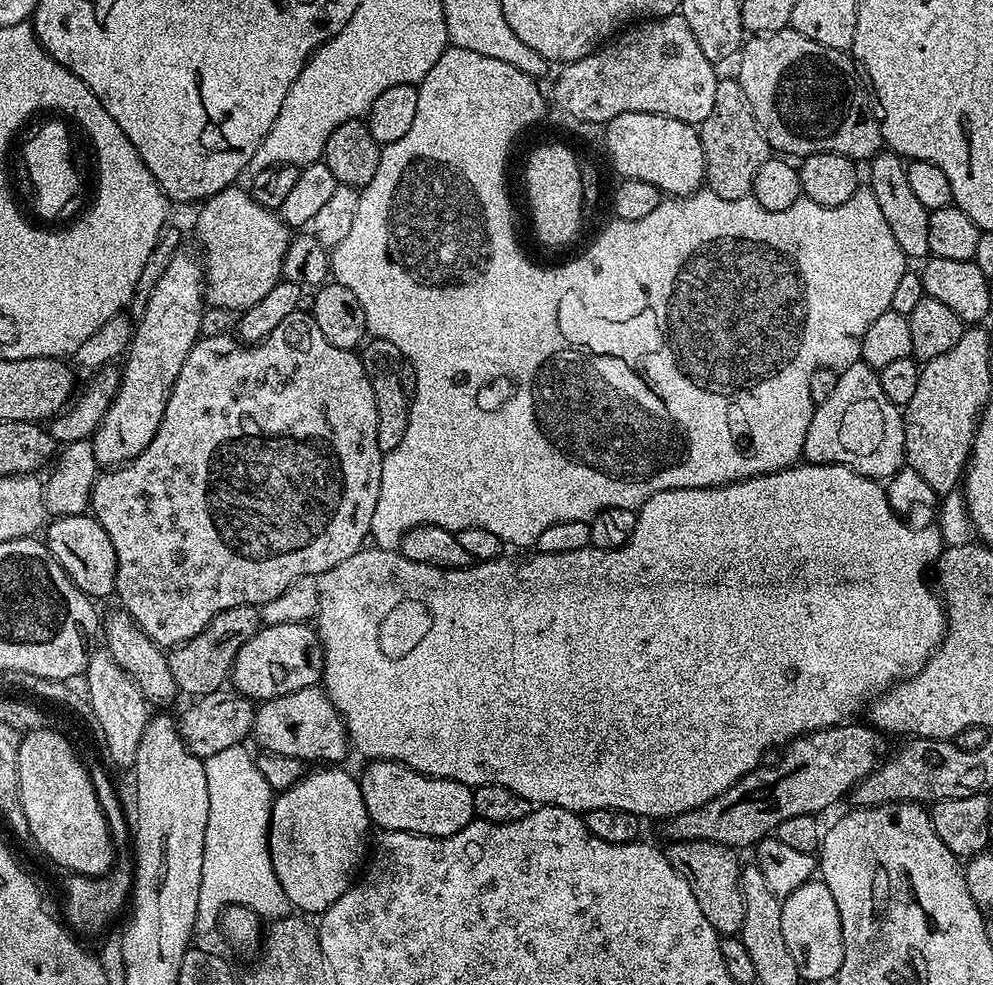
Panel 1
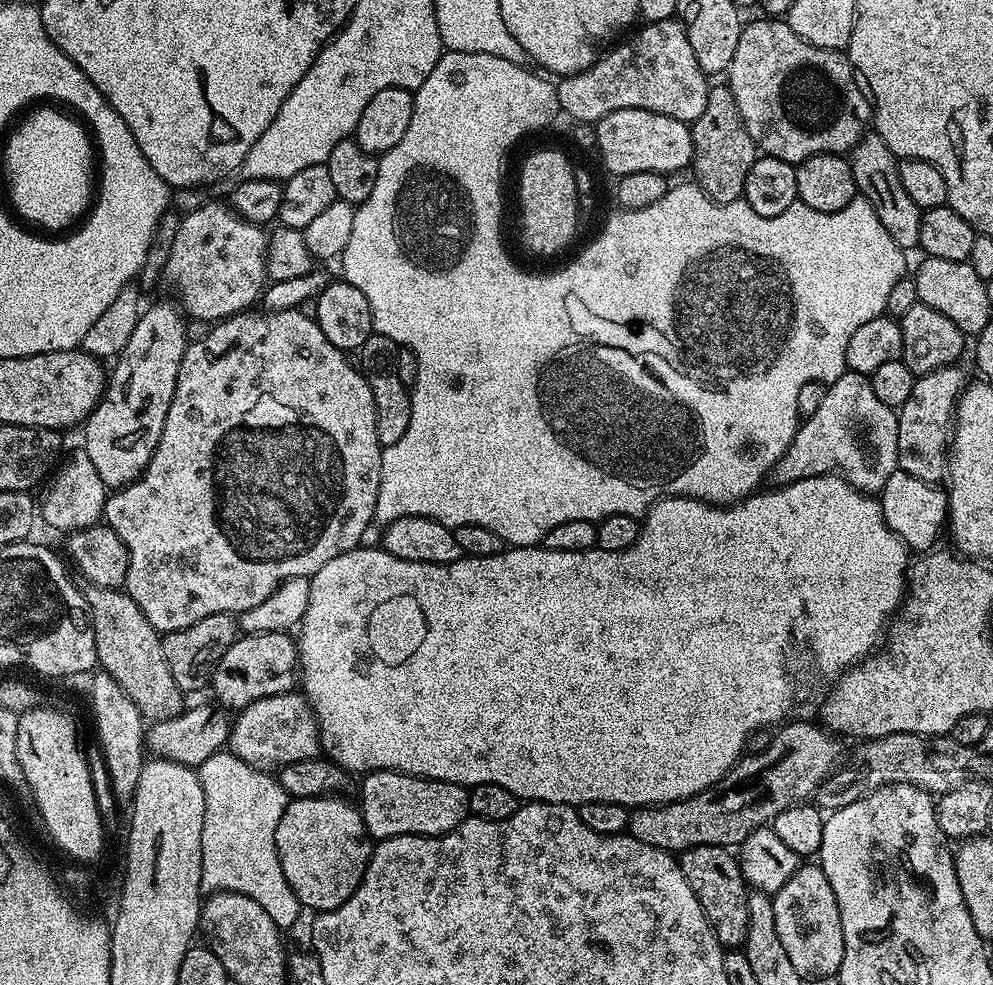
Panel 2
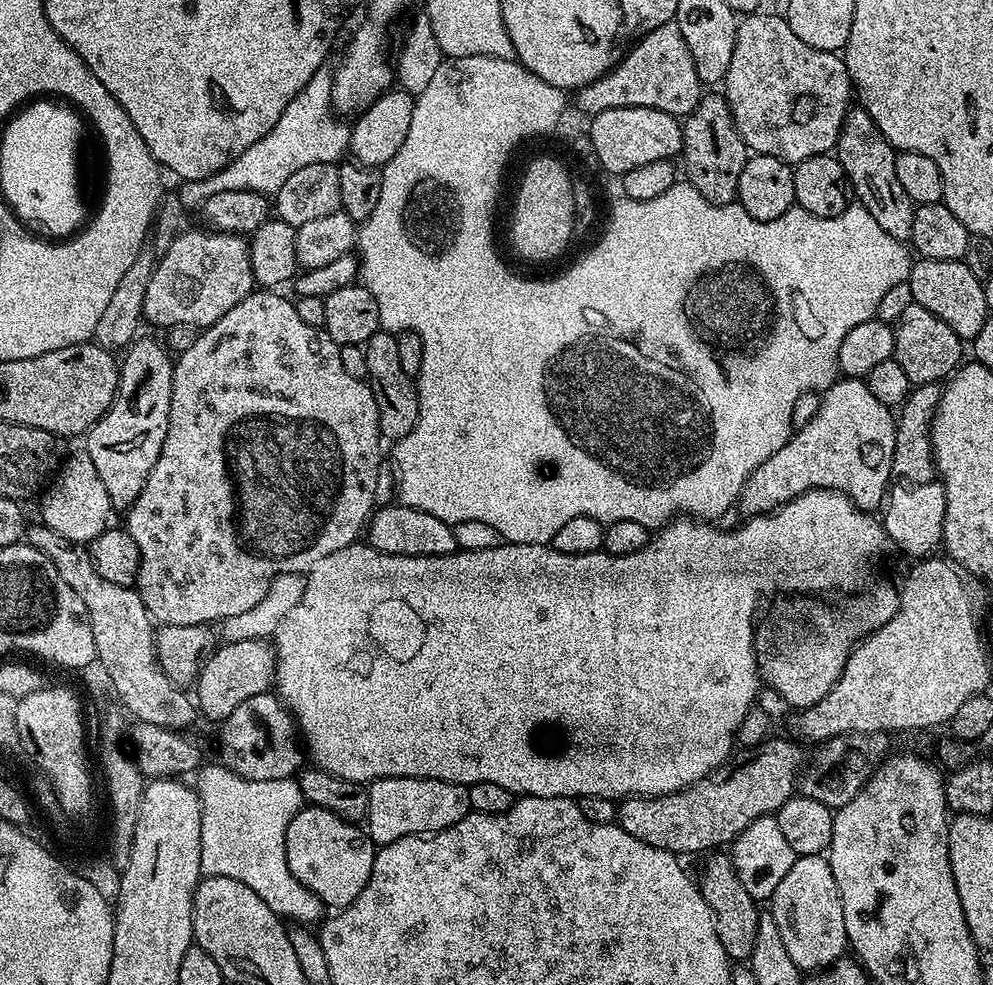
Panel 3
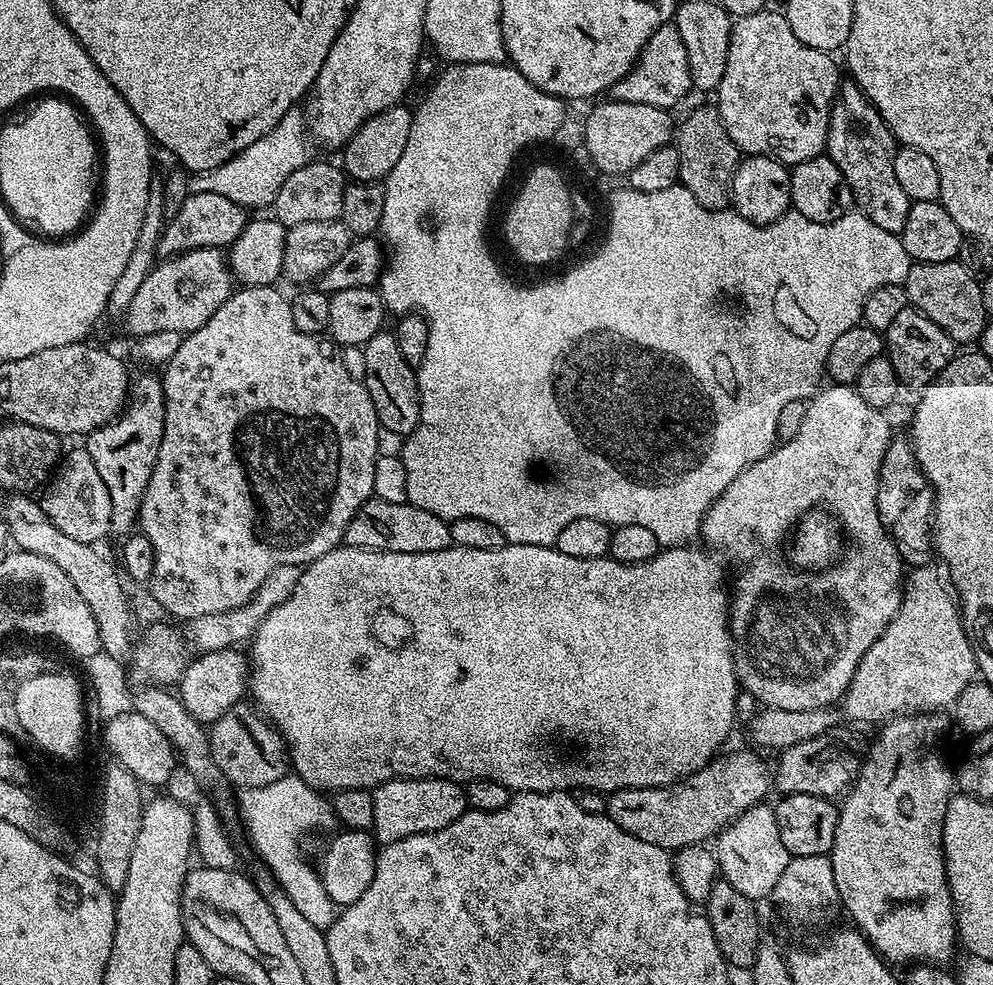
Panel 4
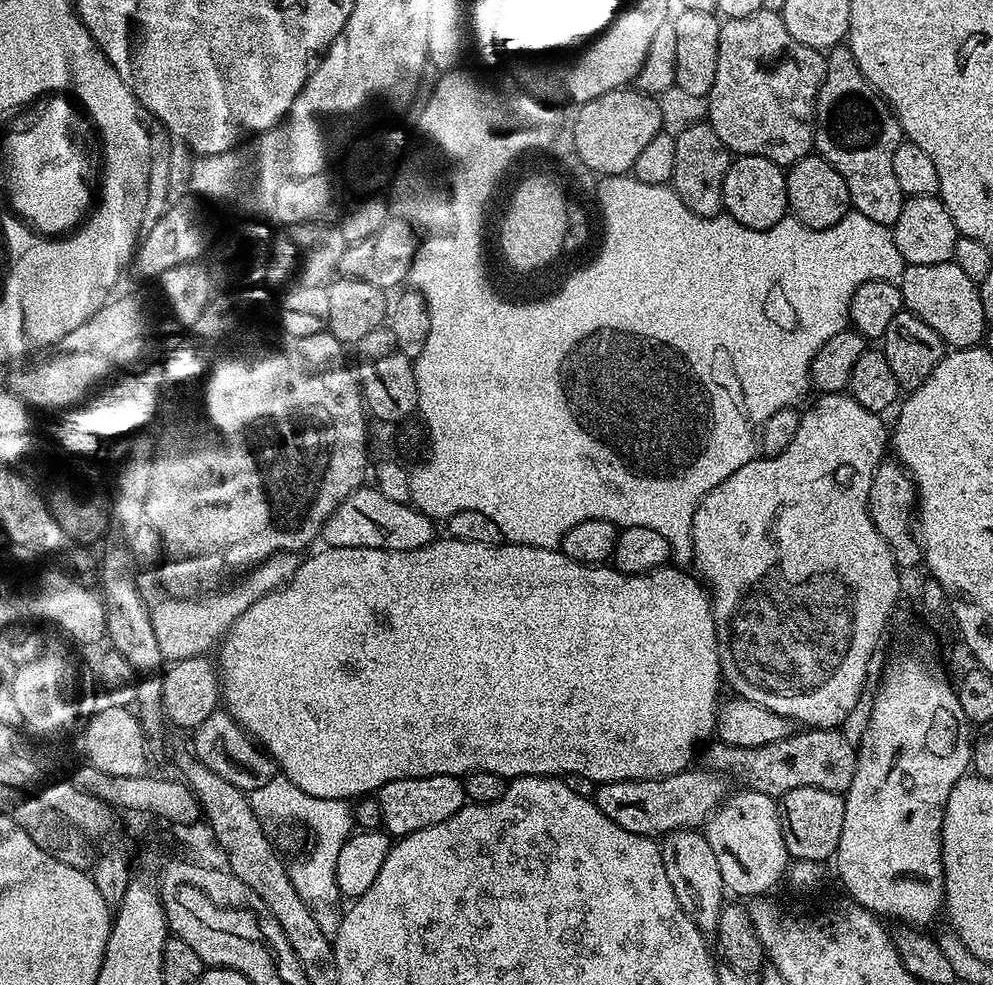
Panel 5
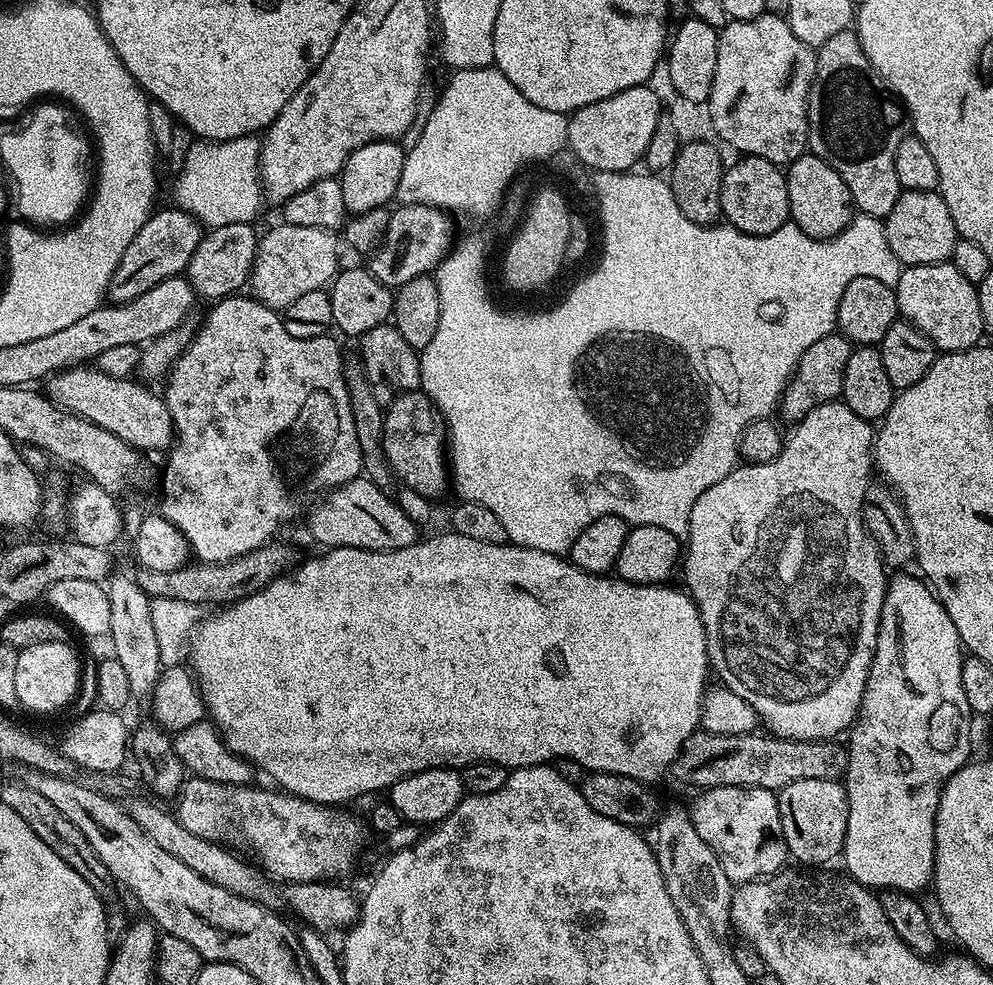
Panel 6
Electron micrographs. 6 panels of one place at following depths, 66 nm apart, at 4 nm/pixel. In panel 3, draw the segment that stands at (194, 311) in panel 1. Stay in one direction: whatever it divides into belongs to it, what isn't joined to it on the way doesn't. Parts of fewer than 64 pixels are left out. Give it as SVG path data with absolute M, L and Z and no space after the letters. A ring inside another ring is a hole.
M143 338L137 339L123 356L118 364L120 381L116 397L106 414L102 414L99 422L86 433L86 449L116 510L127 510L138 494L142 494L142 486L146 486L146 478L150 478L150 470L154 470L158 454L162 454L162 442L166 442L166 430L170 426L174 363L161 341L159 344L156 340Z

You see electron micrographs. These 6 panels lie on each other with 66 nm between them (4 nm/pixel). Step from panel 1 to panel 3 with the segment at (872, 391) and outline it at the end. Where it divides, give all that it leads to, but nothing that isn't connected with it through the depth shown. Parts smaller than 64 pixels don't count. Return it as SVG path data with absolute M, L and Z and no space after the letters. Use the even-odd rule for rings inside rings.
M840 378L837 379L836 383L832 385L831 388L827 389L823 393L820 409L818 410L818 414L814 414L814 418L810 418L810 422L806 426L802 426L801 428L795 429L792 435L788 437L788 441L786 442L786 446L782 446L782 450L778 450L778 454L770 454L770 458L766 458L766 462L762 462L762 466L758 466L758 470L754 470L754 474L750 474L750 478L746 482L746 486L742 491L740 491L740 499L738 501L739 511L744 511L744 514L763 514L765 512L773 512L775 508L780 507L781 504L787 502L787 500L793 500L796 496L800 496L803 492L809 492L811 488L835 488L836 491L843 494L843 496L848 496L852 500L852 504L854 506L858 506L862 511L867 512L869 514L875 513L877 510L876 507L883 505L886 500L886 493L889 491L890 483L888 484L888 480L891 481L893 479L892 474L892 459L894 458L894 438L896 437L896 416L894 415L893 409L889 407L889 405L883 404L882 402L878 402L878 398L874 398L874 394L870 394L870 390L868 389L867 383L863 379L860 378Z

